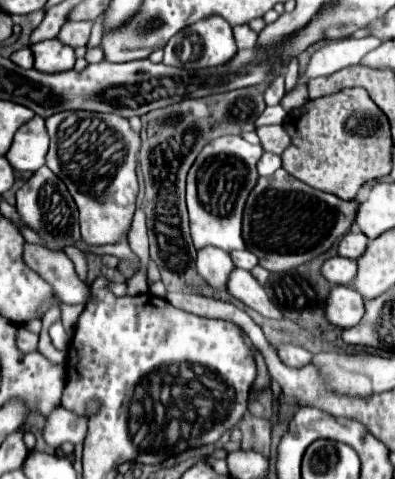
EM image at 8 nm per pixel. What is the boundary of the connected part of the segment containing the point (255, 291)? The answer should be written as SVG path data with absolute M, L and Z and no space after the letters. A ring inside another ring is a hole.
M234 267L228 275L226 281L226 289L232 297L236 297L238 301L242 301L244 305L248 305L250 309L262 313L264 317L270 319L282 319L282 313L274 307L274 303L270 301L270 297L266 295L264 287L250 275L250 271Z

